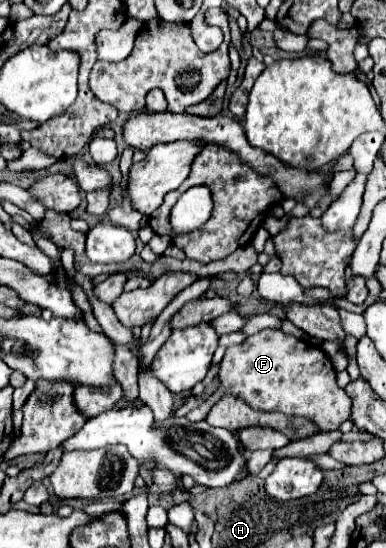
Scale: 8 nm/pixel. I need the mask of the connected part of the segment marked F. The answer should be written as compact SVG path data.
M260 330L248 336L244 344L228 348L218 376L224 388L240 396L248 406L310 418L324 432L336 430L350 416L352 400L336 384L336 370L330 358L320 348L282 330Z

